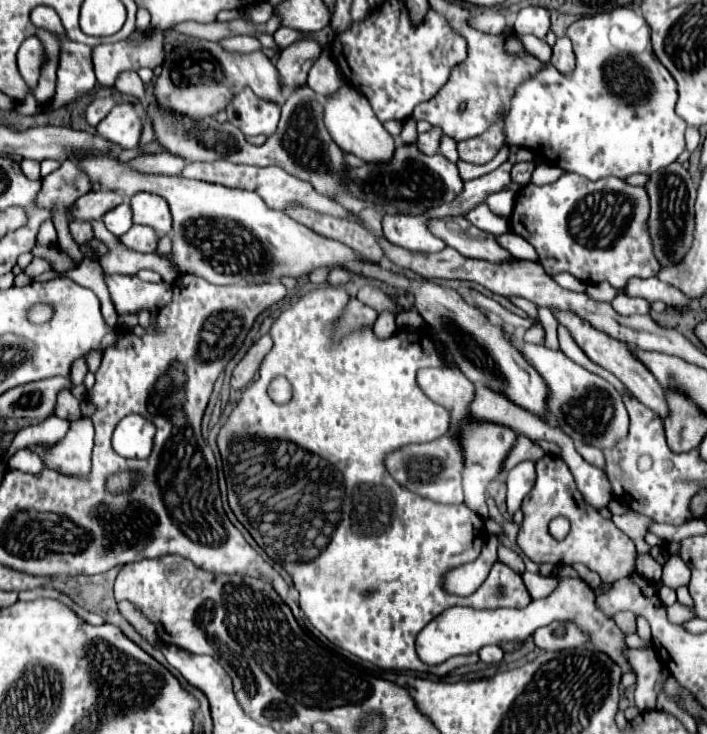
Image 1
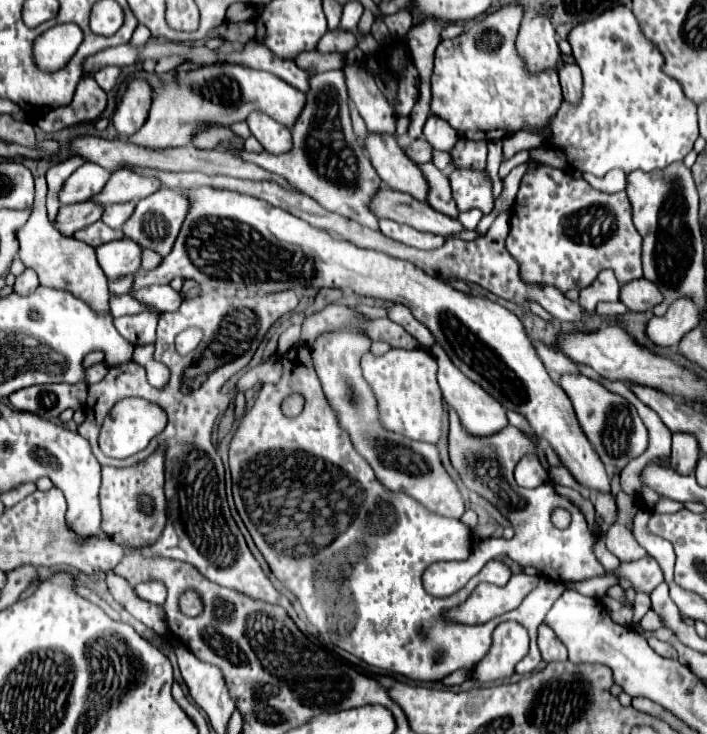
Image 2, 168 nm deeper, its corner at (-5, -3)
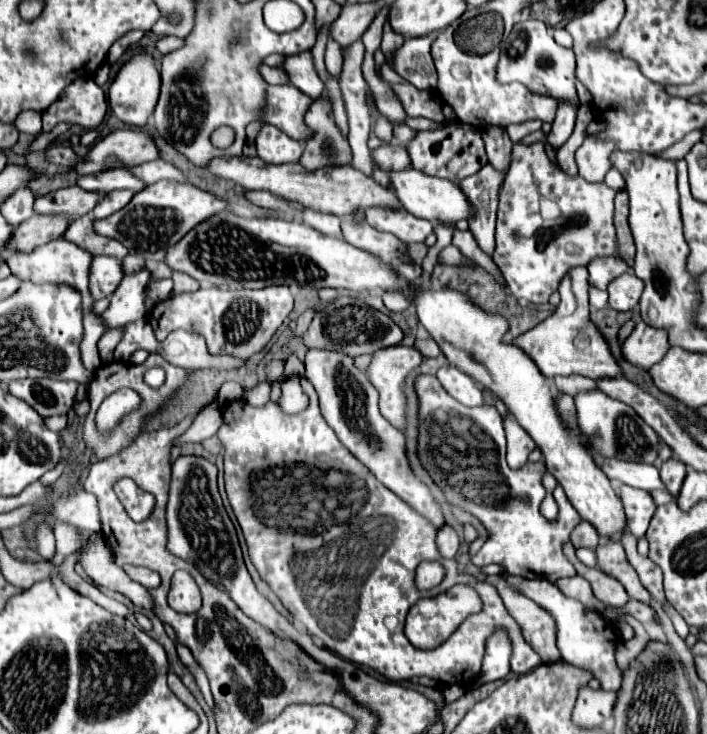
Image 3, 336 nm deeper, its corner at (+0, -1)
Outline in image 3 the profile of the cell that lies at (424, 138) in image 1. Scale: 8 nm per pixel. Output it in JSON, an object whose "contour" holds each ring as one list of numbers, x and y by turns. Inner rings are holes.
{"contour":[[382,144,380,148,372,150,372,162,386,172,396,172,402,168,410,166,410,158,404,146,392,146,392,144]]}

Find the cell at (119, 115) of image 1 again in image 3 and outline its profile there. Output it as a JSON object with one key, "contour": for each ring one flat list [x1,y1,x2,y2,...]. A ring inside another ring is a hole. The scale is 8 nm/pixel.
{"contour":[[140,52,132,56,116,74,108,90,108,104,118,120,132,124,132,126,144,126,154,112,158,94,160,94,160,72,154,64,154,56,148,52]]}

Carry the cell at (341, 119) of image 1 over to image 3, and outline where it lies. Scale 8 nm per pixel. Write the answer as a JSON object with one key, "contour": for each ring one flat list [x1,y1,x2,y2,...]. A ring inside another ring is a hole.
{"contour":[[400,170,400,172,390,172,392,178,392,188,396,196,400,198,402,206,414,214,416,218,430,220,432,224,448,224,454,226,460,220,470,220,474,216,474,206,466,200,466,194,458,188,458,184,452,184,450,180,434,178,434,176,424,176,418,170]]}

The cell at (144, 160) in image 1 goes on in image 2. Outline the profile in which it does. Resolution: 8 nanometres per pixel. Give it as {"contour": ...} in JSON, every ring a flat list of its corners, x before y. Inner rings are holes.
{"contour":[[123,168,111,174,105,188,93,200,103,206,119,204,119,202,139,202,141,198,153,194,159,188,161,188,159,178,141,176,133,170]]}

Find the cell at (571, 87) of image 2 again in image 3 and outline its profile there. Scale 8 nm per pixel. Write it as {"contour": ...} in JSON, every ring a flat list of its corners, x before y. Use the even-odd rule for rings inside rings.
{"contour":[[560,102,556,118,552,122,552,130,550,130,548,138,546,138,546,144,550,148,558,150,570,138,570,134,574,130,574,122,576,122,576,108,572,104]]}

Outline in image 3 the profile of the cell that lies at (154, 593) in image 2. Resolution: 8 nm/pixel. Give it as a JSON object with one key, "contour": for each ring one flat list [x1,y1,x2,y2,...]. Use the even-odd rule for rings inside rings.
{"contour":[[126,566,122,568,130,578,134,578,138,584,142,584,144,588,156,588,160,584,160,576,158,572,152,572,152,570,146,570,142,566]]}

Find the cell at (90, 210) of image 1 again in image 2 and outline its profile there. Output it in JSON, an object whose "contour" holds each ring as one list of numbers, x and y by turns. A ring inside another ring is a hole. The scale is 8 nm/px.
{"contour":[[89,200,89,202,81,202,81,204,71,204,71,206,61,206,59,214,55,218,55,228,65,234,65,236,73,236,77,230,91,226,93,222,101,220,105,206]]}

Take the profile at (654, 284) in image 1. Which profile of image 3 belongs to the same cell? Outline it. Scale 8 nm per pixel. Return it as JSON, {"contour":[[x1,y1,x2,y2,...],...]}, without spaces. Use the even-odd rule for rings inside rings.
{"contour":[[622,274,622,276,614,278,608,284,610,308,620,310,620,312,632,310,642,296,642,288,644,288,642,280,638,280,638,276,634,276,634,274]]}

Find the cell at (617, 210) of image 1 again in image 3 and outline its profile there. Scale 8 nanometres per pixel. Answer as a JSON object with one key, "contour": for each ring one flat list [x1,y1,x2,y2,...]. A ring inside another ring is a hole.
{"contour":[[516,142,512,148,512,162,506,174,500,206,498,206,498,222,496,222,496,252,494,262,500,268,508,290,520,302,528,304,548,304,552,292,556,292,560,280,572,266,584,266,594,256,616,254,616,230,614,230,614,196,616,190,606,184,592,184,584,178,570,178,564,174,550,158,546,156,544,142,522,144],[540,200,552,200,556,204,556,214,542,216]]}

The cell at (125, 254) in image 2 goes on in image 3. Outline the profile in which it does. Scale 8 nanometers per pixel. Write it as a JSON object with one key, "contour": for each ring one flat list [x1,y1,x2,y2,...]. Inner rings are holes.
{"contour":[[96,256,90,264,90,292,94,292,94,300,110,298,122,276,122,264,116,258]]}

